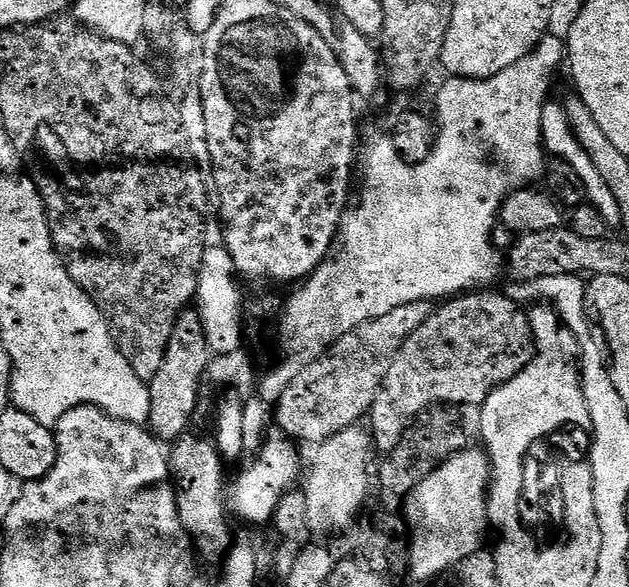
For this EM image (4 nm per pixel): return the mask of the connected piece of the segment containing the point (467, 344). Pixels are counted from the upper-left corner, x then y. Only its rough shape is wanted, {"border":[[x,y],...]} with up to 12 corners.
{"border":[[511,295],[445,299],[370,409],[391,450],[433,404],[479,406],[532,360]]}

